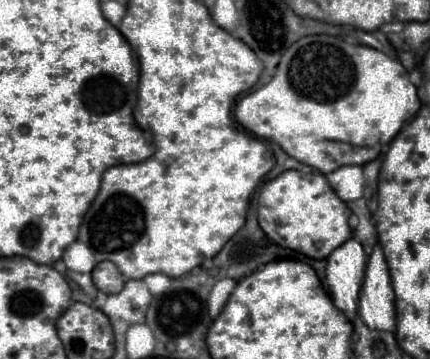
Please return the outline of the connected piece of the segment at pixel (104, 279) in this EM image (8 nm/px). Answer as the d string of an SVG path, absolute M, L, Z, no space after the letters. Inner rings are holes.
M101 261L93 269L93 283L103 293L119 293L125 285L123 275L119 273L119 269L111 261Z

